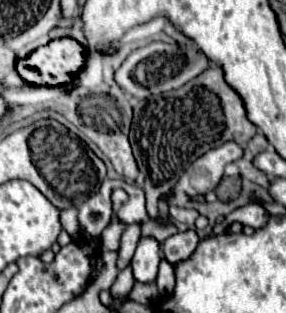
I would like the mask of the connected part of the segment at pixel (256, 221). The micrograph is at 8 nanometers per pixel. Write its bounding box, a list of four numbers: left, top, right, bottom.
[212,202,270,234]

